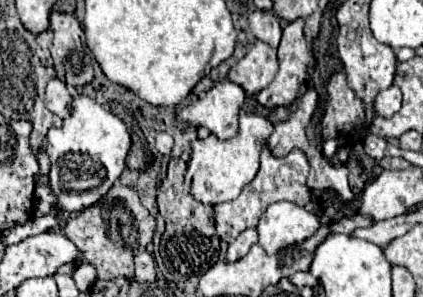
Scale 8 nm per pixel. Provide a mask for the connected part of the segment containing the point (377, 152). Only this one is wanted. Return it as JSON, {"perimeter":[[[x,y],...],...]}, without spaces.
{"perimeter":[[[368,134],[364,140],[364,150],[368,156],[382,160],[384,156],[402,156],[402,150],[388,144],[384,138],[378,138],[376,134]]]}

